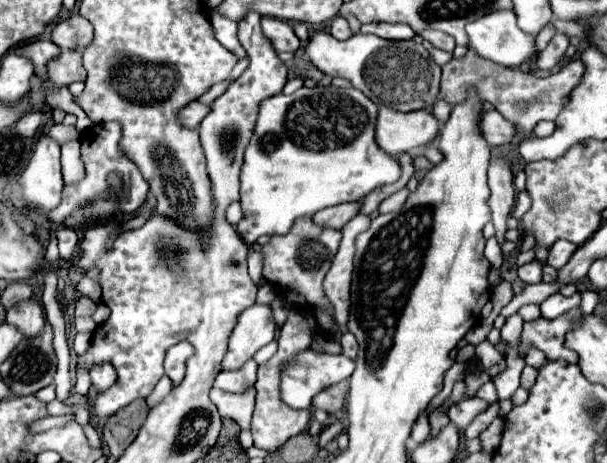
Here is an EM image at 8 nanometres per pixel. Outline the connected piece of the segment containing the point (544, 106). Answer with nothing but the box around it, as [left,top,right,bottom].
[439,50,585,136]

